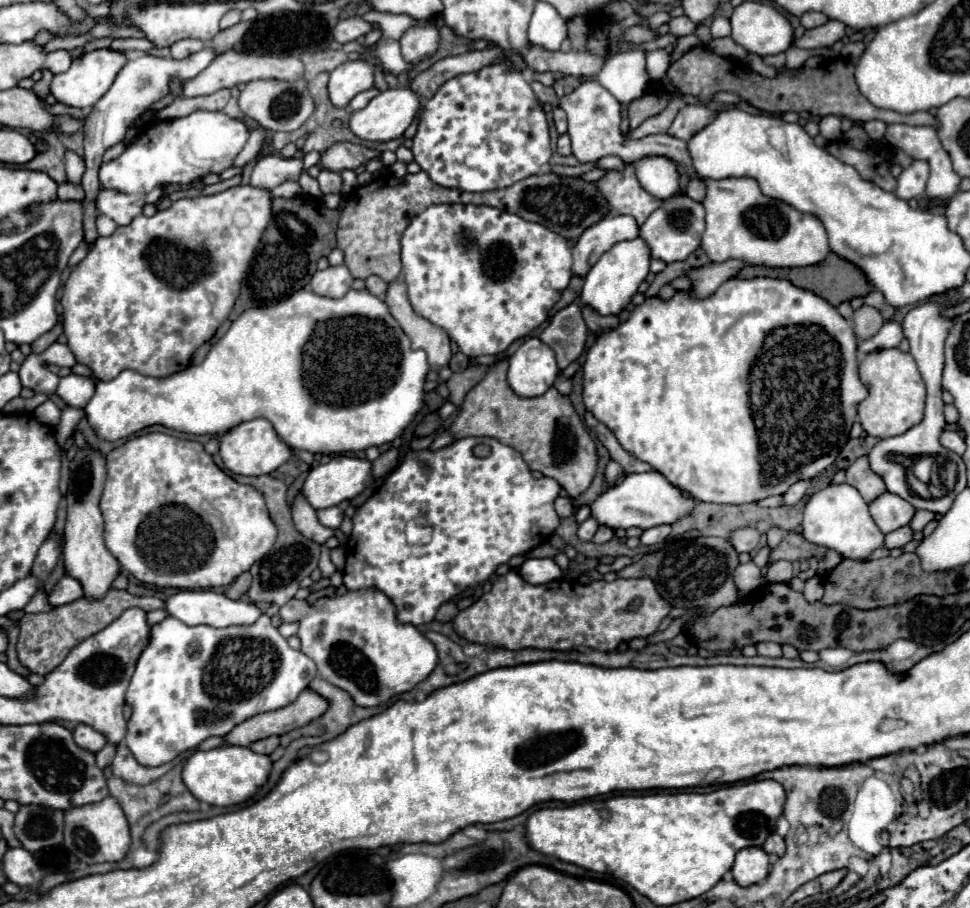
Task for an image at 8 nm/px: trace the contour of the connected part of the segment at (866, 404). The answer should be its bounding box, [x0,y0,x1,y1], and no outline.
[858,348,926,438]

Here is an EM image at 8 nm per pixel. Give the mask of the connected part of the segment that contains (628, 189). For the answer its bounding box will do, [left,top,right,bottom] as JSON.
[596,166,662,224]

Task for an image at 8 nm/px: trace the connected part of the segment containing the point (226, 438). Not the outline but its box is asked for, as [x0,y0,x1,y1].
[220,418,292,476]

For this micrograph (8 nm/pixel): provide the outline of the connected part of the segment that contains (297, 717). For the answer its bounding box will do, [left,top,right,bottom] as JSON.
[226,688,328,746]

